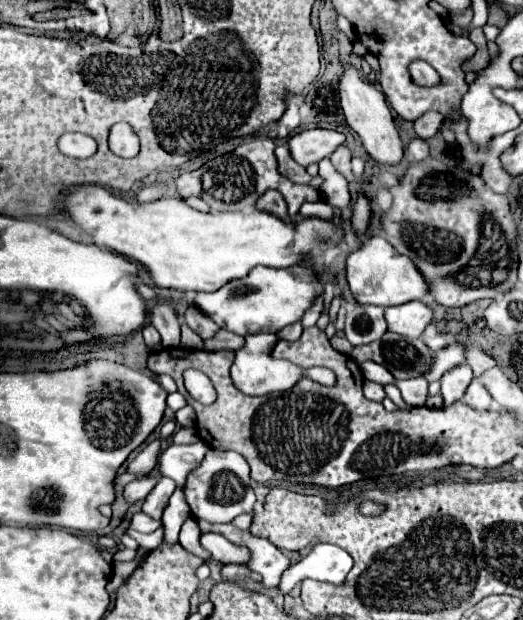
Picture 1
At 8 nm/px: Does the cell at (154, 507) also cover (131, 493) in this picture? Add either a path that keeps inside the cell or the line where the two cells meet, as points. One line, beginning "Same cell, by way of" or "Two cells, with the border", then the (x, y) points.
Two cells, with the border (143, 500), (146, 499), (146, 496), (148, 496), (148, 494), (152, 491), (152, 488), (156, 486), (158, 480)

